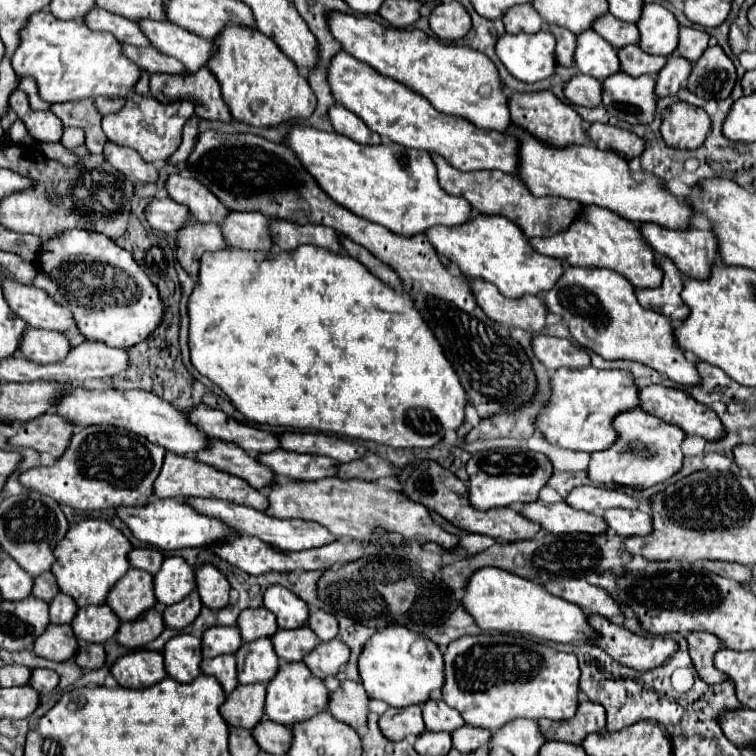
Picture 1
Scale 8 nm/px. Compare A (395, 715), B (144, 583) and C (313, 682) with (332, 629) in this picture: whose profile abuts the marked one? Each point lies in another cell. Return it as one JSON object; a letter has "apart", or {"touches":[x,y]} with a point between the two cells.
{"A":"apart","B":"apart","C":"apart"}

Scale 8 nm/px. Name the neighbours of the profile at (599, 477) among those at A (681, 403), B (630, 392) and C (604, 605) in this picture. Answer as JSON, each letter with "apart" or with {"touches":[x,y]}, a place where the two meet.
{"A":{"touches":[662,419]},"B":{"touches":[614,429]},"C":"apart"}

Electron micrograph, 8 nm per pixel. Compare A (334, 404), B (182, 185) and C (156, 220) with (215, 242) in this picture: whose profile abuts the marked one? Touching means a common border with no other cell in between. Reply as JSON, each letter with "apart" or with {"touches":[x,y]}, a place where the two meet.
{"A":{"touches":[202,255]},"B":{"touches":[203,222]},"C":{"touches":[181,226]}}

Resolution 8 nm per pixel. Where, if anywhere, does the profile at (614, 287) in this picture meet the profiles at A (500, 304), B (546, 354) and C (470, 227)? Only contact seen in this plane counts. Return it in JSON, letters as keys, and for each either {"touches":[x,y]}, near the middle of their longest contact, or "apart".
{"A":{"touches":[544,303]},"B":{"touches":[579,345]},"C":{"touches":[555,282]}}

